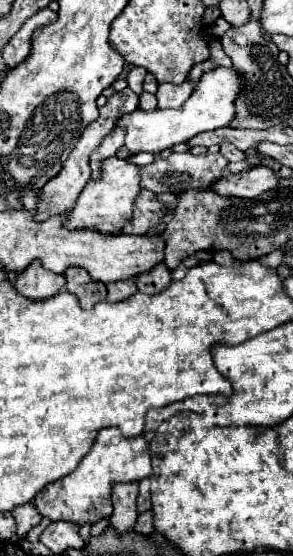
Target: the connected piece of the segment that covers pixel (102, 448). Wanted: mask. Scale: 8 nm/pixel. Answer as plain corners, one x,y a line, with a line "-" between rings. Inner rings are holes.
117,427
101,429
89,453
79,461
77,469
59,481
49,483
43,491
37,493
33,499
39,513
51,521
73,521
77,525
83,523
97,523
103,517
109,517
111,507
111,489
115,483
127,481
141,481
151,477
151,459
145,439
133,437
125,439

